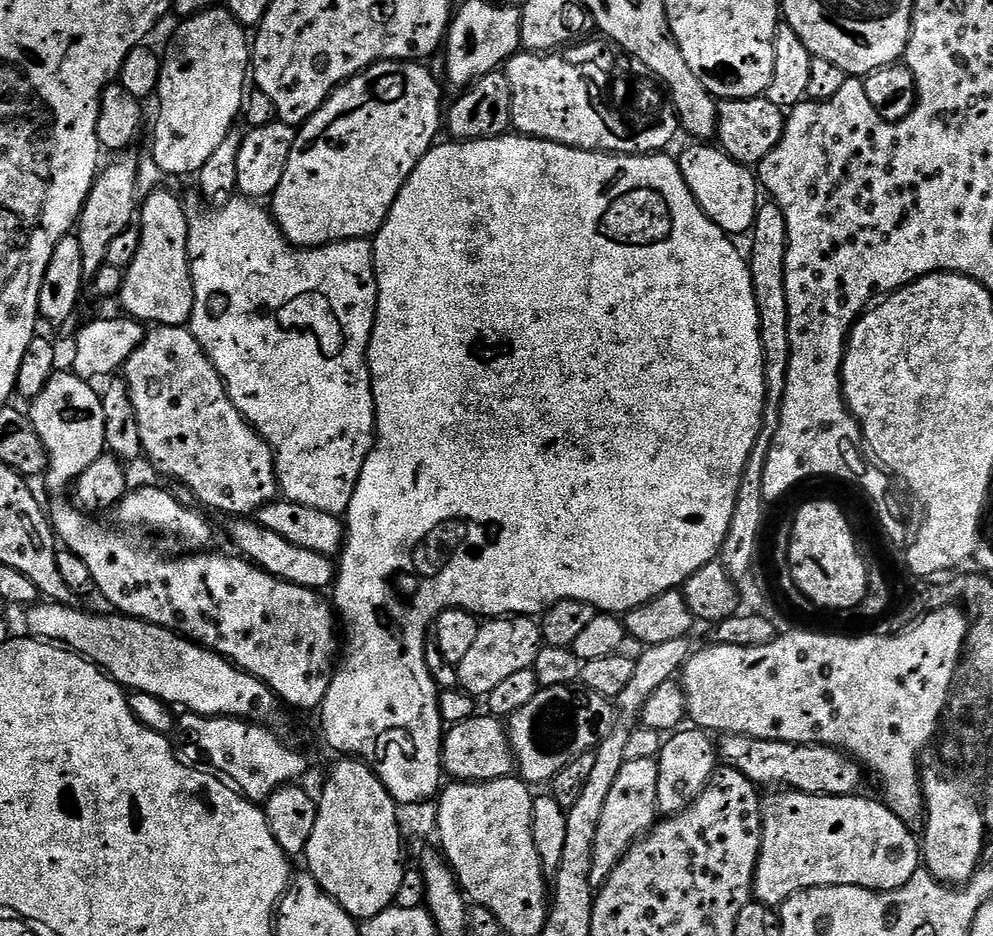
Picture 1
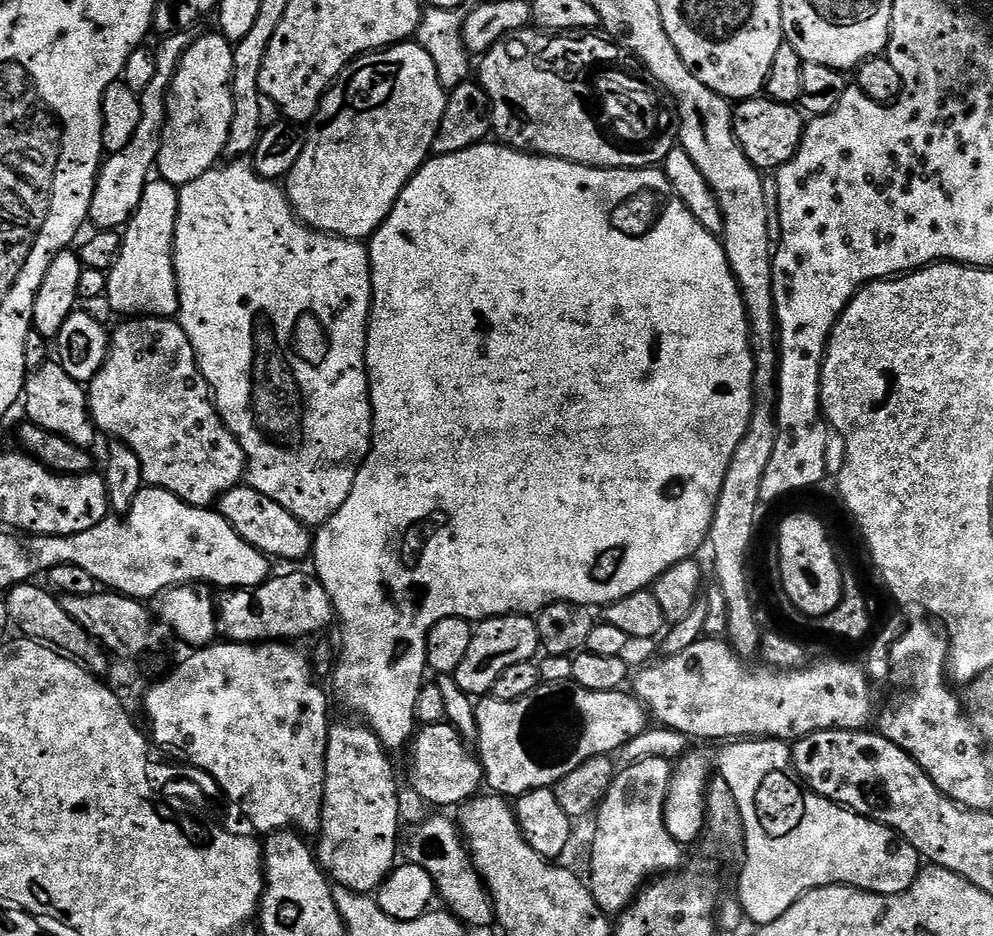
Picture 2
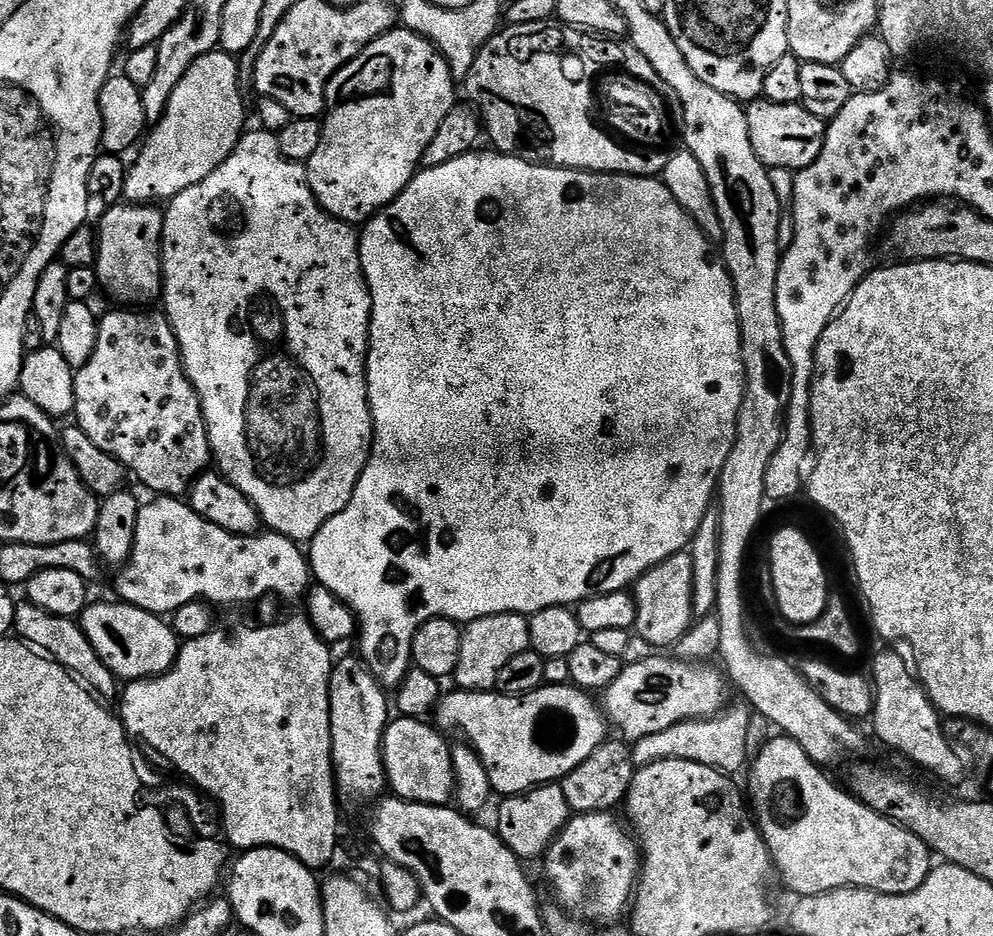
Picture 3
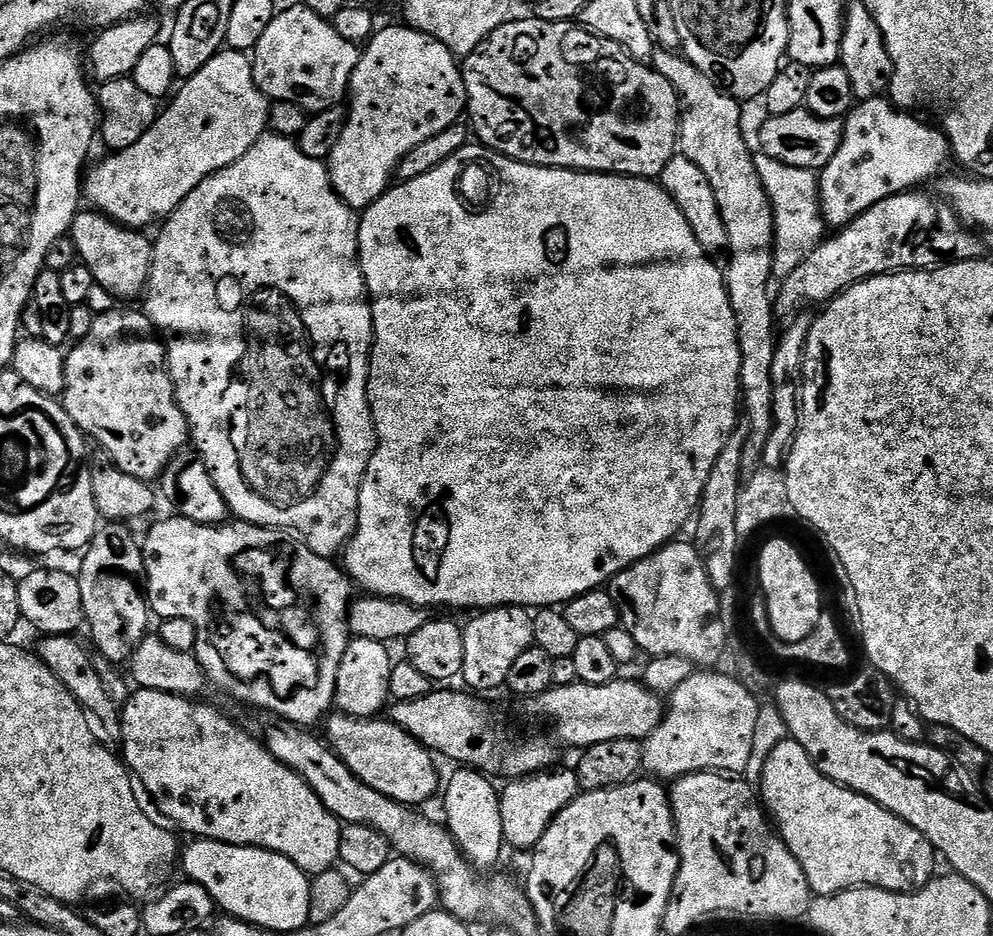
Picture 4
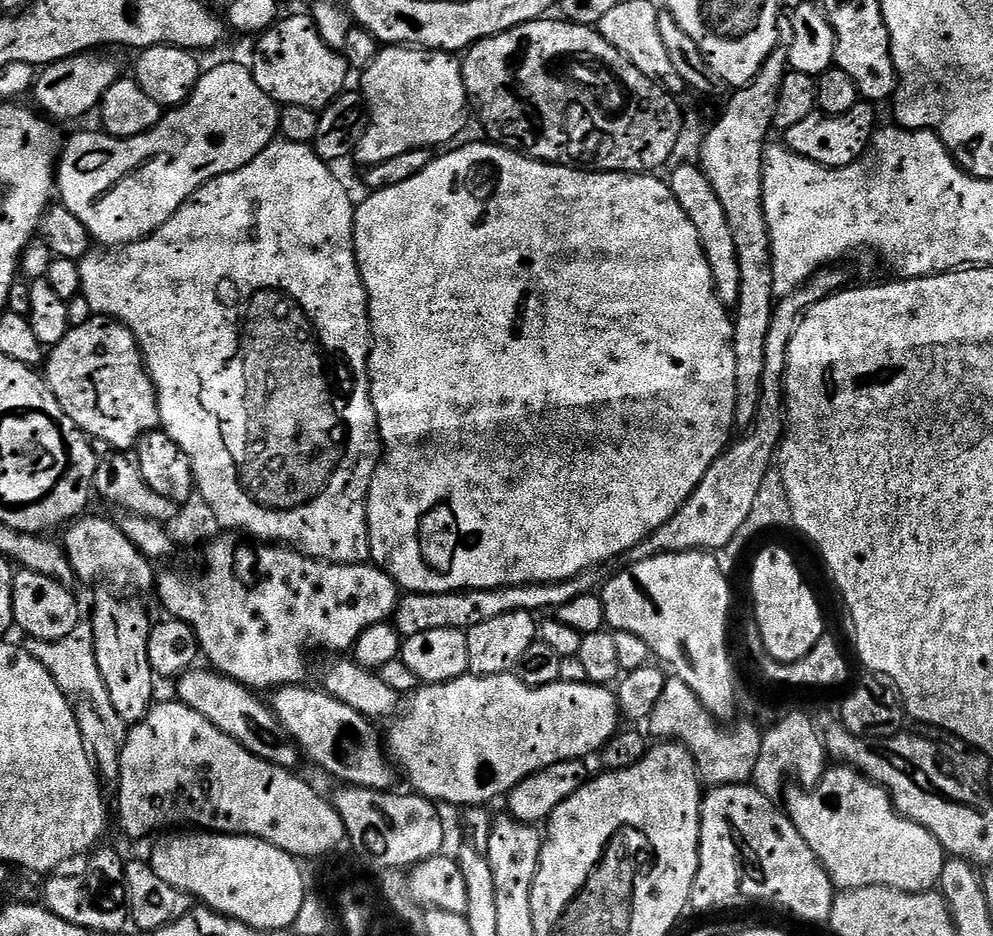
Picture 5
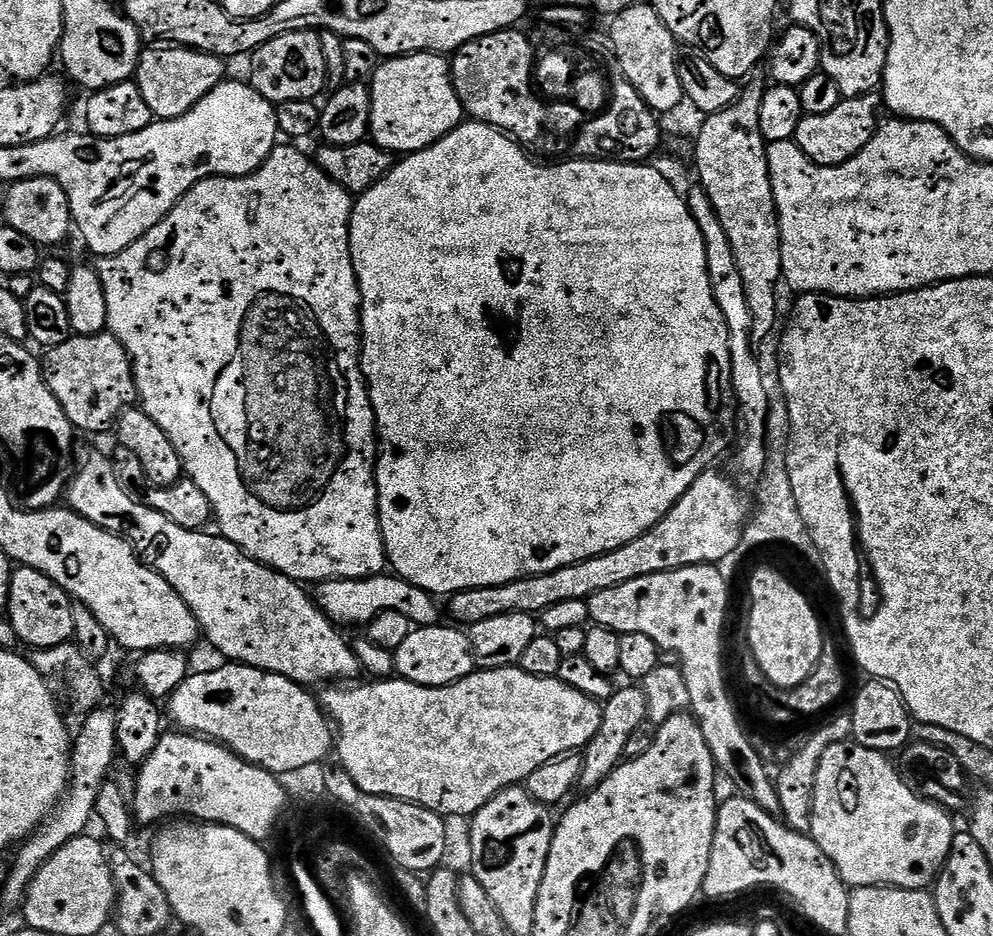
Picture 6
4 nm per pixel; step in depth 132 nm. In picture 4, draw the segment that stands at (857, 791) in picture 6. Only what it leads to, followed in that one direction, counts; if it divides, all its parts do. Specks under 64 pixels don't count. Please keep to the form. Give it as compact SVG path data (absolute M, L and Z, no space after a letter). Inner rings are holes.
M787 738L766 759L758 792L778 829L780 839L788 847L790 854L798 858L798 866L802 866L816 896L837 896L848 888L861 886L884 888L888 892L918 892L934 879L938 856L932 843L893 812L887 812L870 798L843 788L823 776L806 750L802 750L802 746L798 746L794 739Z

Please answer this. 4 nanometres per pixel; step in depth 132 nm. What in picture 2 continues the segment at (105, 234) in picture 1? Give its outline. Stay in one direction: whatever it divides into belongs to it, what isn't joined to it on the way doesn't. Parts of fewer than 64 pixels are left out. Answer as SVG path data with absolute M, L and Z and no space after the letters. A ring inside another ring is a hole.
M187 31L173 32L172 35L165 36L159 41L160 48L155 49L154 79L146 85L146 90L138 94L142 106L142 122L138 122L138 130L134 130L134 138L130 138L130 142L122 146L122 150L111 153L101 163L100 172L96 175L88 220L96 223L97 229L123 229L128 219L138 210L143 190L153 175L156 159L160 153L160 143L164 137L164 127L168 117L168 93L172 86L172 79L176 67L180 65L182 54L192 45L193 39L193 33Z

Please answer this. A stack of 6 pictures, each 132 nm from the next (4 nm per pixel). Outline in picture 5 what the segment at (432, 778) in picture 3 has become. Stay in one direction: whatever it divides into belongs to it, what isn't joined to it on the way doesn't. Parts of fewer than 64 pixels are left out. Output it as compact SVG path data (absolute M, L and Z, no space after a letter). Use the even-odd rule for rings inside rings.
M289 686L287 688L275 689L273 700L270 700L270 707L276 713L276 717L286 726L288 733L292 735L301 753L308 756L320 768L325 768L332 776L337 776L345 785L356 785L359 788L372 788L374 791L385 791L393 787L392 772L393 765L386 755L385 745L382 738L376 734L373 721L368 720L358 710L350 710L342 702L338 702L334 697L329 696L323 690L308 688L309 686Z

